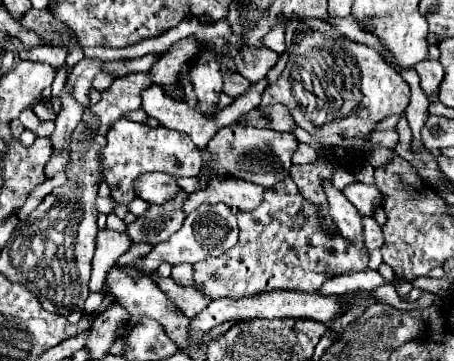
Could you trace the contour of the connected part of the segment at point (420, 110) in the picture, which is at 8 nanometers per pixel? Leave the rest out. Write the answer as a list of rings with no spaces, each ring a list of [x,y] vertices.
[[[400,71],[400,73],[406,79],[406,83],[410,85],[410,105],[406,107],[406,119],[412,129],[412,135],[414,135],[412,147],[420,149],[420,147],[424,147],[420,141],[420,129],[424,127],[424,123],[428,119],[428,99],[420,87],[420,79],[418,79],[416,71]]]

